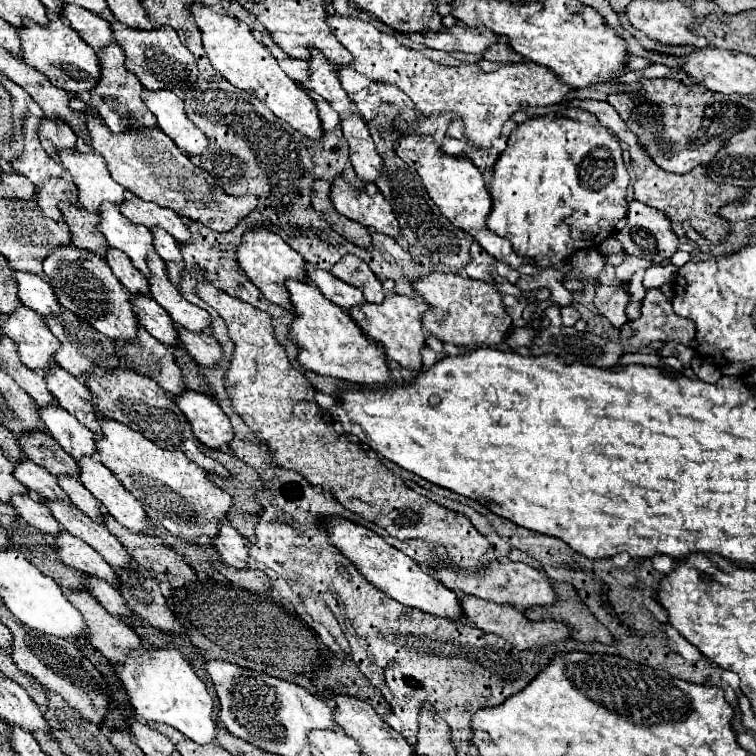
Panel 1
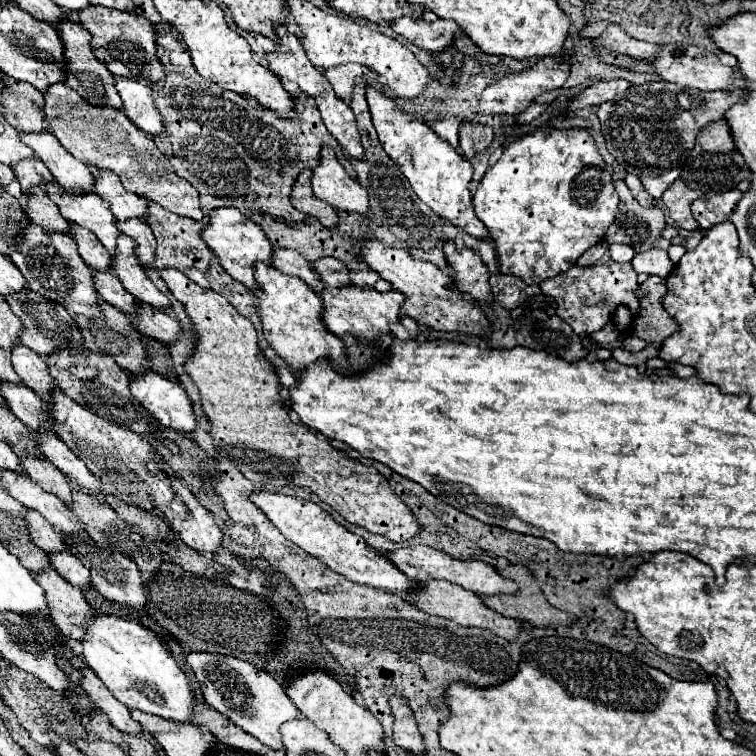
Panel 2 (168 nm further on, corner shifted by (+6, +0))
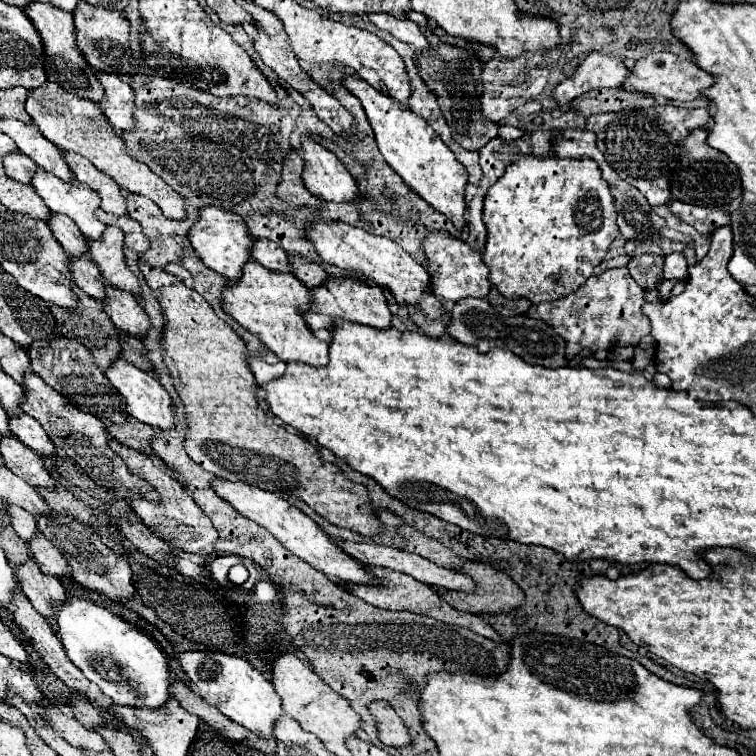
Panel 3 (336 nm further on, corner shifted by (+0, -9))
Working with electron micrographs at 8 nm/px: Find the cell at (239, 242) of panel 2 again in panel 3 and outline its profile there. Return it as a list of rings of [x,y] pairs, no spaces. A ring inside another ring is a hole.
[[[202,207],[200,217],[194,223],[194,227],[190,229],[188,237],[206,267],[214,269],[216,273],[226,277],[230,283],[240,281],[240,277],[242,277],[240,271],[250,261],[250,257],[252,257],[250,249],[254,245],[254,239],[248,233],[248,225],[242,217],[238,217],[232,211],[222,211],[218,207]]]

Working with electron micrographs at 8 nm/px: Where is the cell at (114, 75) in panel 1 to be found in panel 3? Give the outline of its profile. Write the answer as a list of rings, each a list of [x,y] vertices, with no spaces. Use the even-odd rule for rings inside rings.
[[[32,3],[24,11],[30,17],[30,21],[34,23],[34,27],[38,29],[38,33],[42,35],[42,41],[46,47],[44,67],[46,67],[48,79],[62,85],[62,89],[66,89],[68,93],[74,93],[82,99],[90,99],[94,103],[100,103],[104,97],[104,89],[96,77],[96,71],[86,63],[86,59],[82,57],[82,51],[76,45],[72,13],[66,13],[66,11],[50,5],[50,3]]]

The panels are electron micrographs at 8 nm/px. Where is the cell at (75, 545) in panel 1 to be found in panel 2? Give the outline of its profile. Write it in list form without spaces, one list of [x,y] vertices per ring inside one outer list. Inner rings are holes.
[[[26,510],[24,522],[26,522],[26,528],[28,528],[30,540],[38,548],[42,548],[44,552],[62,552],[62,550],[66,550],[64,542],[60,540],[60,534],[54,532],[52,524],[48,524],[48,520],[44,520],[36,510]]]

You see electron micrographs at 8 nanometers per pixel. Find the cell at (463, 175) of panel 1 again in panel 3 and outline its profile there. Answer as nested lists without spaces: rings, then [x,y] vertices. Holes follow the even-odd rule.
[[[346,75],[342,81],[346,89],[362,101],[368,121],[374,129],[378,149],[384,155],[386,163],[404,179],[404,183],[418,197],[430,203],[436,211],[444,213],[454,223],[456,229],[464,229],[468,225],[464,219],[468,207],[464,199],[466,185],[468,185],[466,167],[454,157],[454,153],[444,145],[444,141],[434,133],[434,129],[430,129],[430,125],[422,121],[422,117],[418,117],[410,109],[398,107],[396,101],[392,101],[388,95],[374,89],[360,77]]]

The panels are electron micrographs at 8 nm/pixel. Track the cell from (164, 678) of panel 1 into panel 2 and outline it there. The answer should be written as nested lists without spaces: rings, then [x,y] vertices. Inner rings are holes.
[[[92,614],[92,618],[86,622],[82,646],[84,662],[128,708],[156,714],[174,722],[188,722],[192,718],[192,688],[188,686],[188,680],[178,668],[176,660],[152,630],[114,614]]]

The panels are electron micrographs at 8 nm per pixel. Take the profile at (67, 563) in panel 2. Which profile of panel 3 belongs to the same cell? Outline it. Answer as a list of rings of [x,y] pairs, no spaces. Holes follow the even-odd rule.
[[[36,535],[28,545],[34,553],[34,561],[46,575],[70,577],[70,565],[66,563],[66,557],[62,557],[62,553],[58,553],[58,549],[44,535]]]

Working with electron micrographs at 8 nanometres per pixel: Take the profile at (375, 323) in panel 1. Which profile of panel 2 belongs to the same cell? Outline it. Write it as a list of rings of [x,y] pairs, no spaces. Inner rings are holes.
[[[354,284],[342,286],[342,288],[324,288],[320,292],[322,304],[324,304],[324,324],[326,328],[336,334],[352,334],[356,338],[364,338],[370,344],[376,344],[380,338],[390,336],[390,322],[400,320],[400,306],[404,302],[404,294],[390,290],[390,292],[378,292],[374,288],[358,288]]]

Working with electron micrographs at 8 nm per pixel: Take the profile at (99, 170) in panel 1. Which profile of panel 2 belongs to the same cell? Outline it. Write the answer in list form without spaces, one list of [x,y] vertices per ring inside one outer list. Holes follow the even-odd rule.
[[[44,130],[44,132],[20,132],[20,140],[30,146],[34,150],[34,154],[46,164],[46,168],[52,172],[54,180],[68,188],[82,188],[82,190],[90,190],[92,192],[92,172],[90,168],[76,160],[72,154],[64,152],[64,148],[60,148],[60,144],[56,144],[56,138],[52,136],[52,132]]]

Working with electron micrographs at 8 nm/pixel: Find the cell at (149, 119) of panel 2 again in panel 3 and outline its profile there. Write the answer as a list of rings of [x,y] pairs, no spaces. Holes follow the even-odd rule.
[[[98,73],[100,83],[104,85],[106,97],[100,103],[108,121],[120,131],[136,129],[134,121],[134,91],[114,73]]]

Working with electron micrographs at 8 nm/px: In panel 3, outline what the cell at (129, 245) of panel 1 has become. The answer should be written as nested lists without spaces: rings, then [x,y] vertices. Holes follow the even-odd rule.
[[[38,169],[32,179],[32,187],[50,207],[50,211],[68,215],[88,239],[96,241],[106,231],[106,225],[96,217],[96,209],[100,209],[100,197],[88,185],[78,185],[78,181],[66,183],[44,169]]]

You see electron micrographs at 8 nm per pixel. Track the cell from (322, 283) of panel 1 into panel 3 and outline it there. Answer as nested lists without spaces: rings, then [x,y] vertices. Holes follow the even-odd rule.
[[[254,239],[252,257],[254,257],[260,265],[264,265],[266,269],[280,271],[280,273],[290,271],[288,253],[286,253],[282,247],[276,247],[276,245],[274,245],[272,241],[268,241],[268,239]]]

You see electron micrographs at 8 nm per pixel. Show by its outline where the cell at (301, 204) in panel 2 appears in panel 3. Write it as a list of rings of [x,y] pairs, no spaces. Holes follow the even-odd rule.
[[[292,151],[284,161],[282,181],[278,185],[278,199],[288,203],[290,207],[314,207],[314,209],[318,209],[320,199],[310,195],[308,189],[304,187],[302,169],[304,169],[302,157],[296,151]]]

